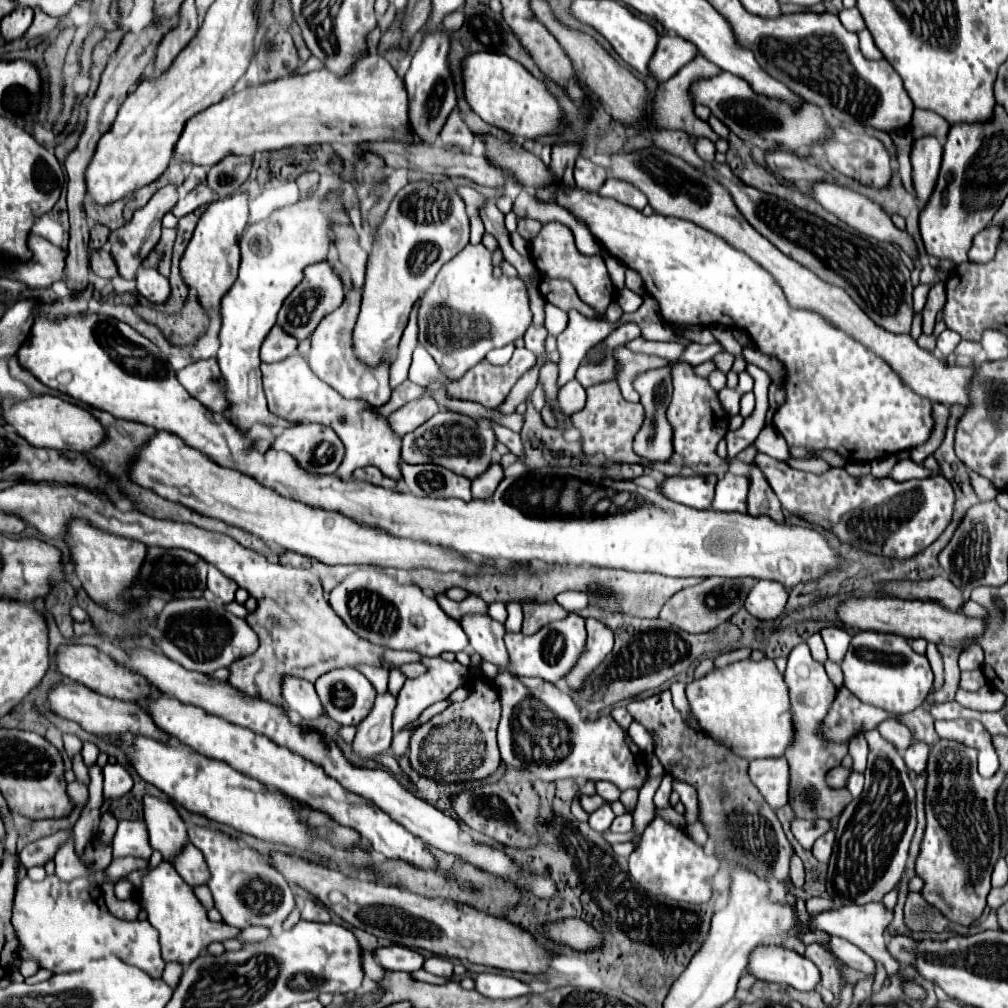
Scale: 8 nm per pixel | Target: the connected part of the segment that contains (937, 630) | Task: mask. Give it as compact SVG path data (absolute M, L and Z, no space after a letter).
M850 598L838 608L838 616L844 624L856 626L860 630L874 630L884 634L898 634L906 640L922 638L932 644L944 644L958 650L976 646L976 638L984 636L986 622L982 618L970 618L962 612L952 612L934 602L920 600L900 600L900 598Z

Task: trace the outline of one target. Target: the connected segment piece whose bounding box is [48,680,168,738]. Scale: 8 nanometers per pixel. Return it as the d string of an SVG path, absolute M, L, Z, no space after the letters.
M72 680L58 682L50 688L48 708L50 708L52 714L56 714L64 720L78 722L90 734L134 732L134 734L146 734L146 736L152 736L152 738L168 738L160 728L156 728L152 718L136 702L124 702L124 700L118 700L118 698L102 696L102 694L86 688L84 684L78 684L78 682L72 682Z

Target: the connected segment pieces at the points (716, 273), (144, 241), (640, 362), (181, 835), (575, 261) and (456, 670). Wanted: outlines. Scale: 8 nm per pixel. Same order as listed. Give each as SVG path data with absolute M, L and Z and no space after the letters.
M554 188L556 192L556 202L564 208L568 208L576 218L584 220L590 228L590 232L604 244L604 248L614 256L618 258L624 266L636 270L642 280L644 280L644 288L646 292L658 302L660 306L660 316L666 324L674 326L674 328L680 328L680 326L712 326L712 324L718 324L718 326L726 326L726 328L740 328L740 330L746 330L748 336L752 338L756 350L760 350L762 354L766 356L772 356L776 360L780 360L786 368L786 374L784 374L784 390L786 390L786 402L776 410L774 414L774 428L784 436L784 440L788 444L798 444L798 446L812 446L812 448L832 448L836 450L840 456L844 456L846 460L876 460L880 456L888 456L888 454L896 454L896 452L904 452L904 450L912 450L912 448L918 448L922 446L932 430L934 430L934 416L932 416L932 402L916 392L912 392L912 388L908 388L900 376L896 376L896 372L892 372L892 368L880 360L880 356L876 356L874 352L868 352L868 348L864 348L858 340L852 340L852 336L848 336L846 332L840 332L832 322L824 320L820 314L816 312L808 312L808 310L800 310L800 308L792 308L786 300L784 300L784 292L782 288L776 284L776 280L760 266L756 264L748 254L736 250L736 248L730 248L730 244L726 240L722 240L720 236L716 236L714 232L710 230L704 230L700 226L696 226L694 222L686 222L686 220L680 220L680 218L664 218L662 214L652 214L652 216L644 216L642 212L634 210L634 208L628 208L612 198L602 198L598 194L592 194L592 192L584 192L584 190L578 190L578 188L572 188L572 190L566 190L566 188Z
M164 186L164 188L160 188L160 190L150 198L150 202L148 202L144 208L140 208L140 210L134 212L134 216L132 216L130 222L126 222L122 228L110 232L110 236L108 236L108 242L110 242L110 246L112 246L112 248L110 248L110 254L112 254L112 258L116 260L116 266L118 266L118 272L120 272L122 278L130 280L130 278L136 276L138 266L142 264L142 260L148 256L148 252L150 252L150 250L158 244L158 240L160 240L160 228L162 228L160 222L162 222L162 216L172 210L172 206L176 204L176 200L178 200L178 188L176 188L176 186Z
M626 346L614 348L612 356L616 356L616 364L620 364L620 372L616 372L616 382L620 386L622 396L628 402L640 402L640 398L638 398L640 394L632 386L632 380L636 378L638 372L668 364L668 360L664 360L664 358L648 356L648 354L636 354L636 352L630 352Z
M144 794L142 806L144 806L144 822L150 834L152 848L158 850L166 862L172 862L172 858L188 842L186 824L182 822L176 806L168 800L156 798L152 794Z
M544 222L540 232L530 240L532 252L530 258L540 272L548 278L566 278L574 284L581 300L596 310L598 316L606 314L606 308L616 300L616 288L608 276L606 264L600 256L584 256L574 246L574 236L568 226L562 222Z
M426 658L422 660L426 666L428 666L428 672L414 678L414 680L406 680L404 688L400 690L398 694L398 702L396 702L396 708L394 708L394 718L392 718L392 724L394 724L394 732L400 732L408 722L416 720L420 716L420 712L424 708L428 708L430 704L438 702L438 700L444 700L448 698L448 694L452 694L458 686L462 686L468 678L468 668L462 666L460 662L446 662L442 658Z

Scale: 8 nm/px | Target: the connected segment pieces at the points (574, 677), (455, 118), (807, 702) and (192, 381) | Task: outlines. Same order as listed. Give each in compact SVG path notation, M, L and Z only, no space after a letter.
M586 618L586 630L588 630L586 648L580 654L576 666L562 678L562 684L570 692L584 688L584 682L590 676L590 672L594 672L604 662L604 658L612 652L614 646L614 634L602 622L594 618Z
M456 108L456 110L448 116L448 120L446 120L446 124L444 124L442 132L440 132L442 144L444 144L444 146L450 146L450 148L468 150L468 148L472 146L474 138L476 138L476 136L474 136L474 132L470 130L470 126L464 122L460 108Z
M798 644L790 656L788 656L788 666L784 672L784 680L790 688L790 700L792 700L792 714L796 722L796 740L792 748L786 752L786 760L790 764L790 804L796 812L796 816L806 818L806 820L818 820L826 818L832 820L834 816L840 816L844 806L852 800L848 790L832 790L826 786L824 776L828 770L840 766L842 758L848 754L848 744L832 744L816 736L816 728L826 716L834 694L836 686L828 678L824 664L816 662L810 654L810 648L806 644Z
M216 358L198 360L176 372L178 382L186 388L186 392L200 400L212 412L224 412L224 380L220 376Z

